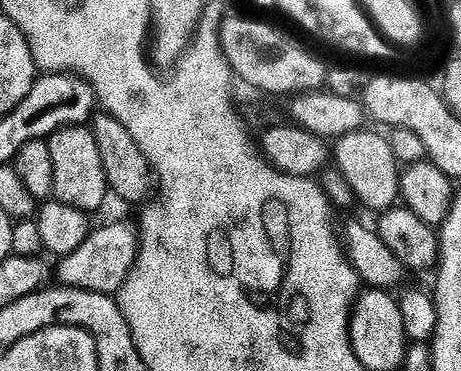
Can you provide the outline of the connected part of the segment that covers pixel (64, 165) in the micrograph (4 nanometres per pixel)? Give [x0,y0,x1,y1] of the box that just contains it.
[46,124,109,213]

